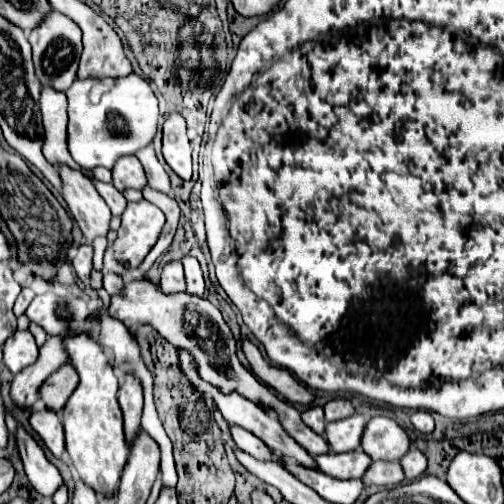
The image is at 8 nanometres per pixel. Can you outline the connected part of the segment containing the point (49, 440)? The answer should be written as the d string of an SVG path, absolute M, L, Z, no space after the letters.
M41 408L29 416L31 428L41 436L45 446L51 450L55 458L61 458L65 452L65 438L63 438L63 424L53 410Z

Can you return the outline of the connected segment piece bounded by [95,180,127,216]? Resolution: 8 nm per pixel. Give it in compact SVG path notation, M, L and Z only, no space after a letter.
M95 182L95 188L99 192L99 196L107 202L107 206L111 208L111 214L113 216L121 216L123 210L125 210L125 204L127 200L123 198L123 194L113 186L113 184L105 184L105 182Z

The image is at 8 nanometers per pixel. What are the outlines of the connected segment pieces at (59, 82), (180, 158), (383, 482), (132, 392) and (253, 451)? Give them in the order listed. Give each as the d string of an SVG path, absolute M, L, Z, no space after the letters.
M51 12L43 24L31 32L29 42L33 46L33 64L35 74L41 82L41 86L51 86L59 92L65 92L69 84L77 78L77 66L81 56L81 30L77 30L77 24L73 24L71 18L63 16L61 12Z
M177 112L169 114L163 124L163 158L179 178L191 178L191 146L185 118Z
M373 462L363 480L375 486L393 488L405 480L405 474L399 462Z
M125 374L123 386L119 388L119 404L123 410L123 428L125 440L131 446L141 432L141 410L143 410L143 390L139 380L133 374Z
M235 424L229 426L229 432L231 432L233 440L237 442L237 446L239 446L241 450L245 450L247 454L255 456L257 460L275 460L275 462L279 462L279 460L271 454L271 450L269 450L257 436L253 436L251 432L247 432L247 430L243 430L241 426L235 426Z

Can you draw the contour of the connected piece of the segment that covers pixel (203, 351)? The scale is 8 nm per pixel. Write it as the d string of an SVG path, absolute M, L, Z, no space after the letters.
M141 280L141 282L125 284L123 296L113 296L111 308L105 308L105 310L113 318L119 318L129 328L137 328L141 324L151 324L173 346L189 350L195 356L201 378L205 382L221 388L223 392L237 390L241 396L245 396L247 400L253 400L255 404L275 408L277 414L279 414L279 422L285 428L285 432L289 432L313 458L331 452L329 442L323 436L305 428L305 424L303 424L299 412L293 408L293 404L281 400L271 388L261 384L247 368L243 368L243 364L239 362L239 358L235 354L235 340L233 340L229 326L225 324L221 312L207 298L187 296L187 292L167 296L157 286L153 286L149 280Z

